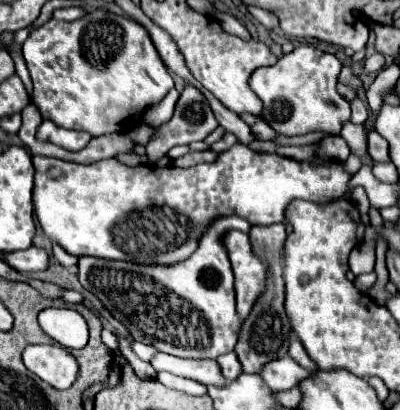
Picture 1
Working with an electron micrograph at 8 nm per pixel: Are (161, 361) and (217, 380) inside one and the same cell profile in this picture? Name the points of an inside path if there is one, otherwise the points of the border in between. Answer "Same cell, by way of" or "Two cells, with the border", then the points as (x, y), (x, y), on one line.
Same cell, by way of (189, 369)

